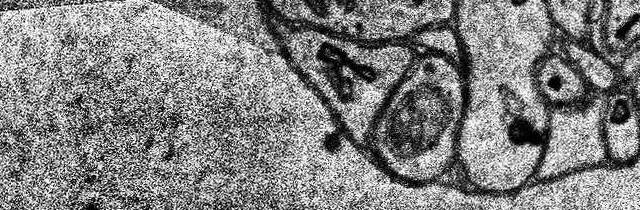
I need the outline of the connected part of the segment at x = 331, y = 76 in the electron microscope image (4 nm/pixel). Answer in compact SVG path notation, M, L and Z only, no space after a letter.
M284 24L281 27L278 30L280 49L290 60L290 64L294 64L294 68L298 68L298 72L311 84L314 92L318 92L318 96L326 100L326 104L332 109L338 124L348 133L350 140L367 147L376 131L380 113L384 111L396 89L404 83L406 76L418 61L417 55L412 55L413 47L403 42L381 42L379 44L351 42L349 38L327 34L324 30L301 28L295 24Z

